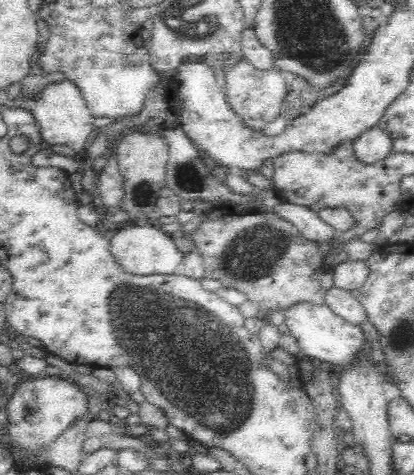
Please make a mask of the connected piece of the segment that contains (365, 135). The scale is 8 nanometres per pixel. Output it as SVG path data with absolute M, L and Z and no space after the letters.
M378 126L363 132L352 145L358 158L367 163L386 158L393 151L390 133Z

